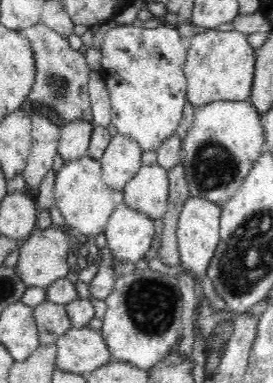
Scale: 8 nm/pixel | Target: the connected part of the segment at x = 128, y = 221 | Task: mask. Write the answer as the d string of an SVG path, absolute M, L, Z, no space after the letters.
M122 205L110 216L103 234L116 262L136 263L150 250L155 236L154 221Z

